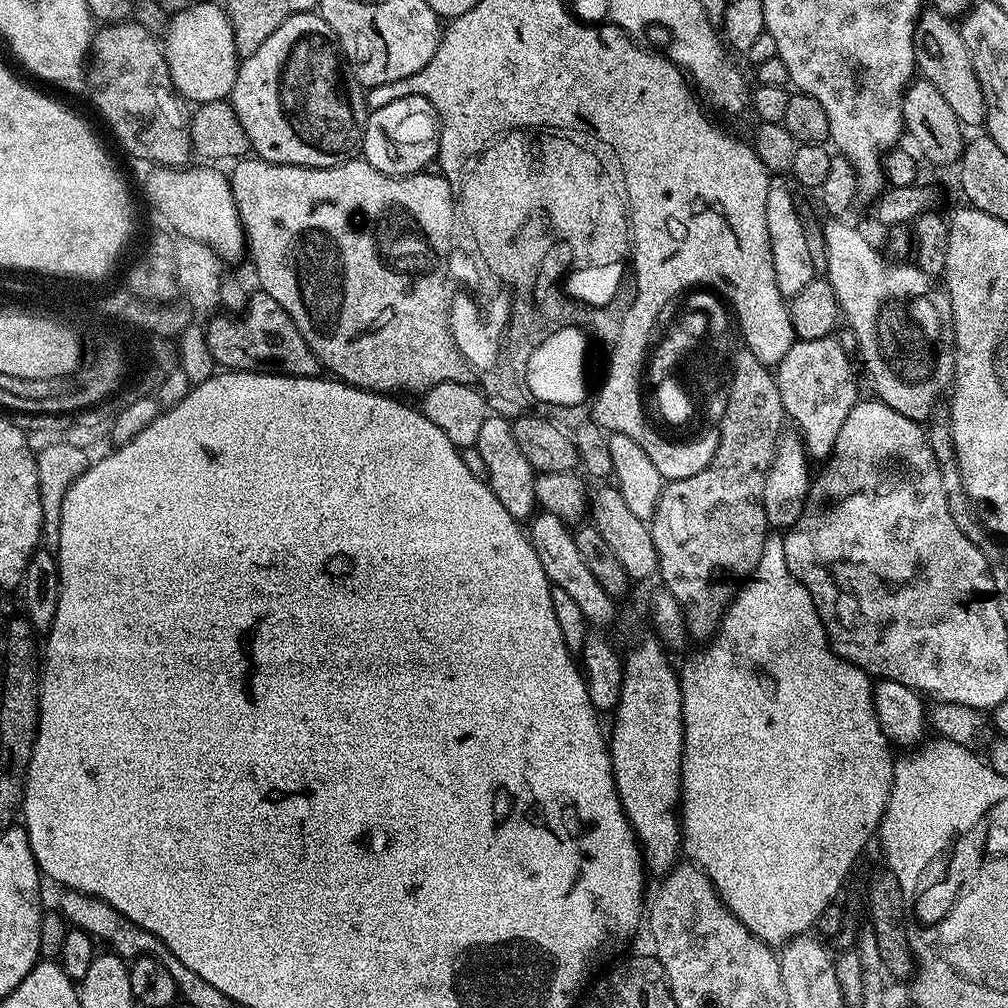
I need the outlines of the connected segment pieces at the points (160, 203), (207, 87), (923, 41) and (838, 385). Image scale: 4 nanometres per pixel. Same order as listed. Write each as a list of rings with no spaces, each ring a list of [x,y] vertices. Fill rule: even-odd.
[[[157,167],[153,171],[156,173],[148,180],[148,196],[156,203],[157,210],[184,235],[185,241],[208,245],[221,261],[239,261],[239,256],[246,252],[246,239],[238,206],[234,202],[232,181],[216,169],[219,167],[192,167]]]
[[[196,4],[193,8],[184,8],[180,13],[173,15],[168,21],[168,30],[162,40],[164,57],[170,70],[170,78],[177,93],[185,101],[199,106],[215,100],[228,100],[232,94],[232,87],[240,69],[241,57],[236,54],[234,44],[234,30],[227,11],[216,4]]]
[[[934,7],[920,13],[914,26],[914,58],[919,75],[941,92],[961,125],[979,129],[984,122],[984,95],[972,69],[966,42],[962,42],[962,34],[953,17],[943,16]]]
[[[835,335],[797,338],[790,350],[786,350],[786,358],[782,358],[782,362],[774,368],[785,417],[797,428],[793,429],[804,443],[804,451],[813,461],[820,460],[819,462],[827,461],[832,455],[834,442],[838,442],[838,430],[842,430],[842,422],[846,422],[846,414],[854,410],[856,401],[862,396],[859,386],[856,385],[856,372],[852,369],[852,360],[848,357],[847,350],[836,339]]]

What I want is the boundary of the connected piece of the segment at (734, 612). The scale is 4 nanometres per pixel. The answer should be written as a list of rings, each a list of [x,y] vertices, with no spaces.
[[[769,534],[766,538],[762,546],[762,558],[758,558],[758,566],[732,597],[724,611],[724,617],[720,619],[720,627],[707,644],[708,649],[697,660],[686,661],[684,669],[681,667],[678,672],[684,719],[678,805],[682,852],[710,878],[720,901],[740,919],[742,926],[746,926],[750,934],[754,934],[766,945],[783,946],[796,936],[805,935],[815,925],[819,915],[834,904],[837,899],[835,896],[839,894],[852,863],[859,858],[868,839],[877,835],[892,789],[894,752],[891,752],[893,749],[882,734],[882,726],[876,717],[876,707],[872,701],[873,681],[858,665],[851,664],[849,660],[844,660],[837,652],[833,652],[824,623],[820,621],[820,615],[814,606],[814,598],[810,598],[810,590],[806,590],[806,586],[802,586],[802,582],[798,582],[798,578],[790,574],[790,566],[786,566],[783,535]]]

